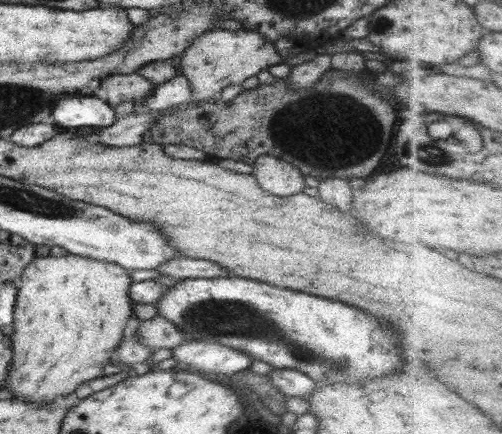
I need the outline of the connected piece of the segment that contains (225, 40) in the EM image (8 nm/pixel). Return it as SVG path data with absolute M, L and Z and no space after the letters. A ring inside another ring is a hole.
M223 28L202 31L199 37L180 56L182 73L190 86L190 102L201 102L215 99L227 85L241 85L248 77L258 75L260 71L270 69L272 65L283 63L276 50L275 43L264 38L254 30L228 30Z

